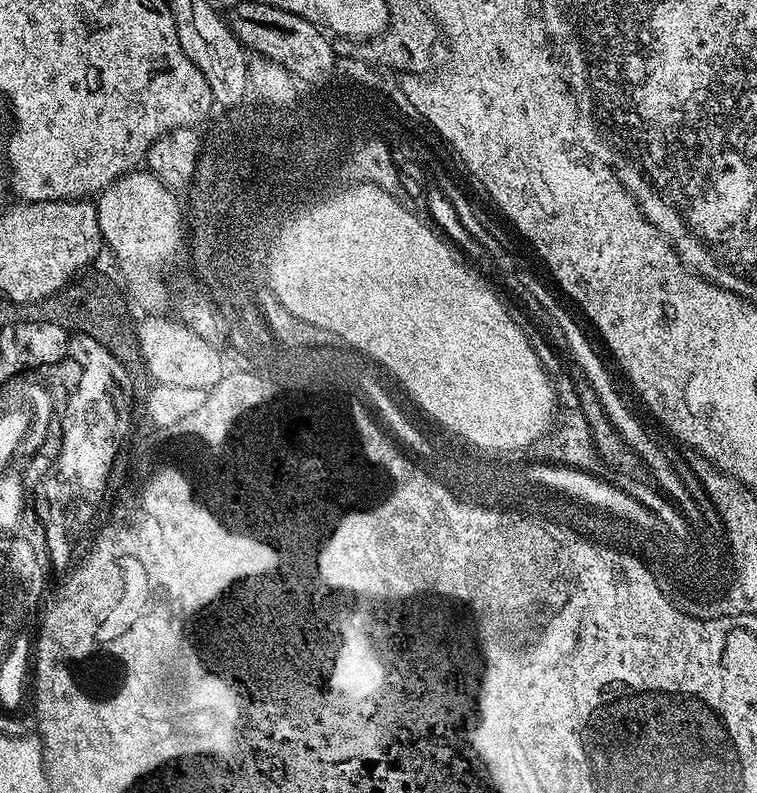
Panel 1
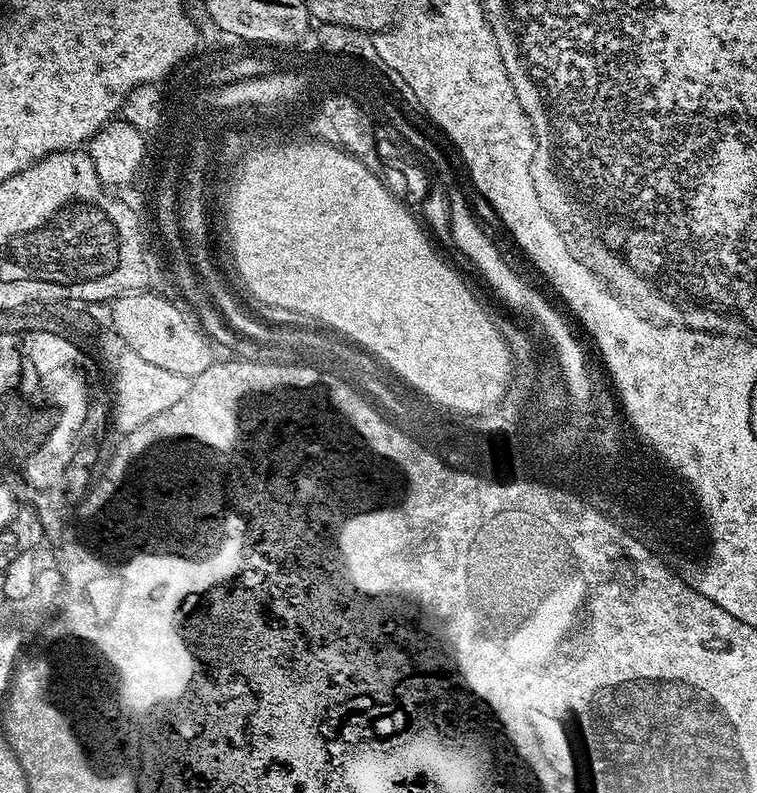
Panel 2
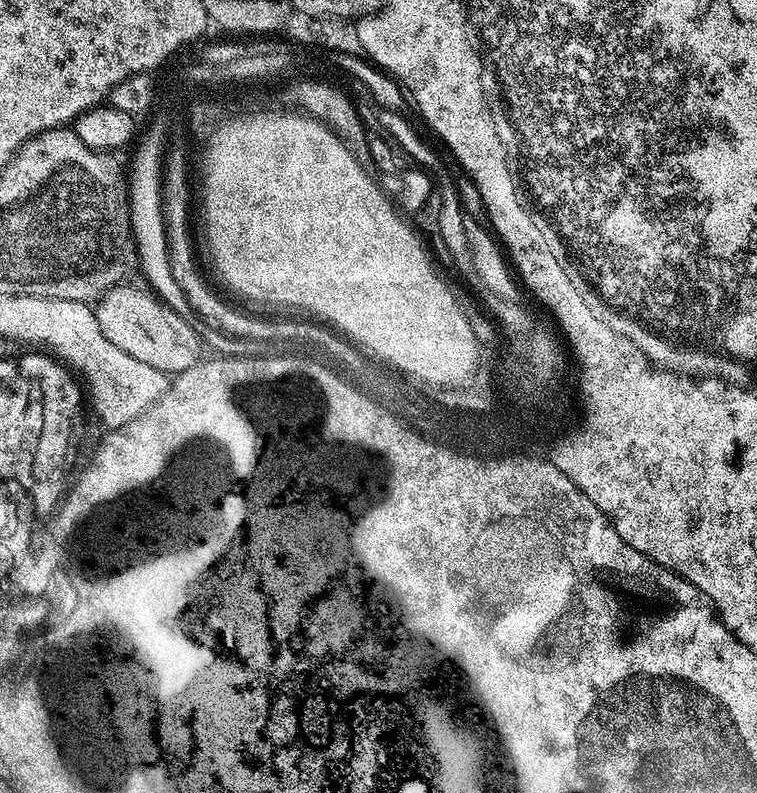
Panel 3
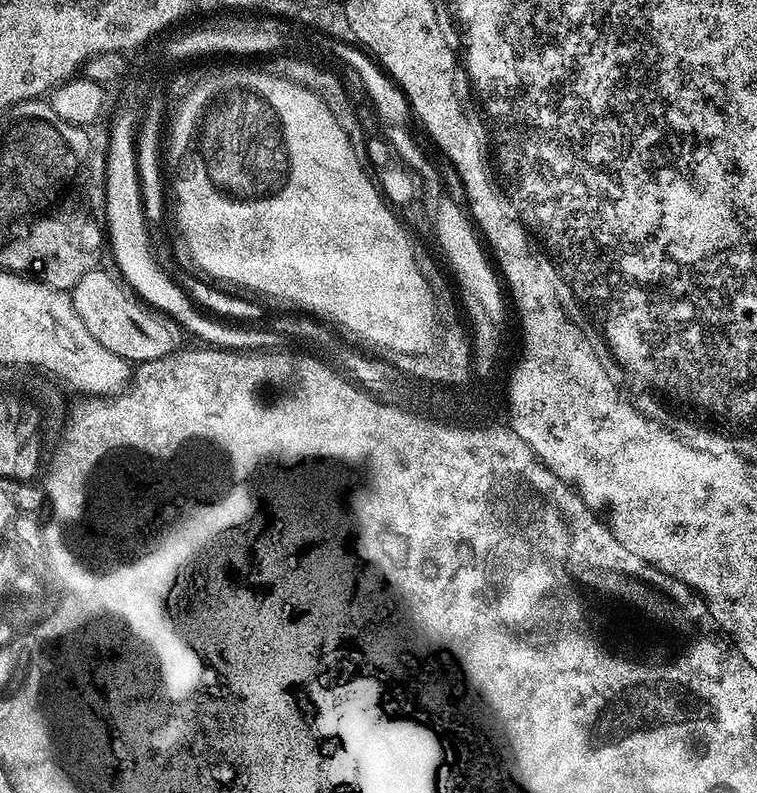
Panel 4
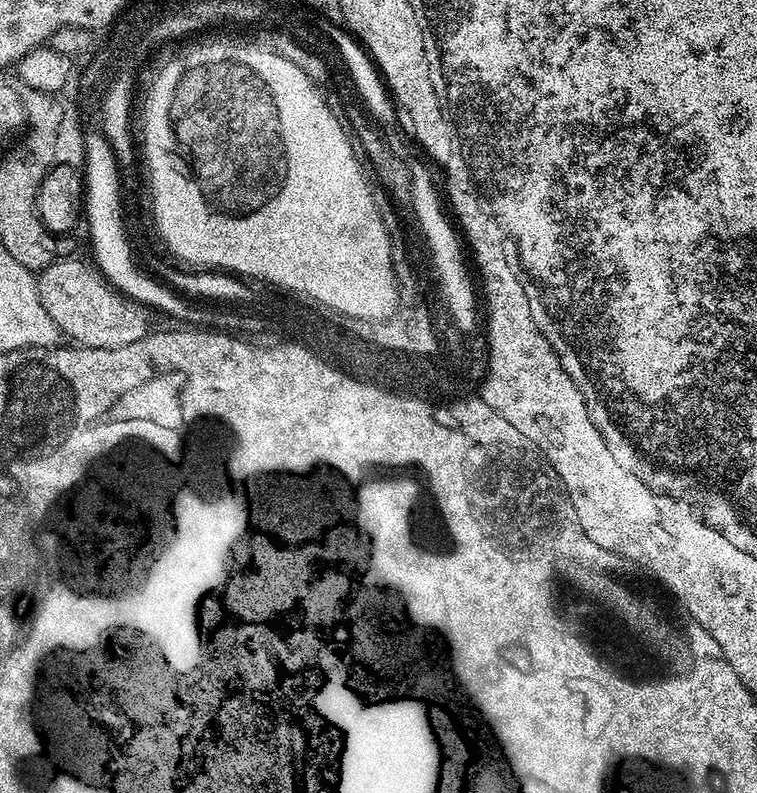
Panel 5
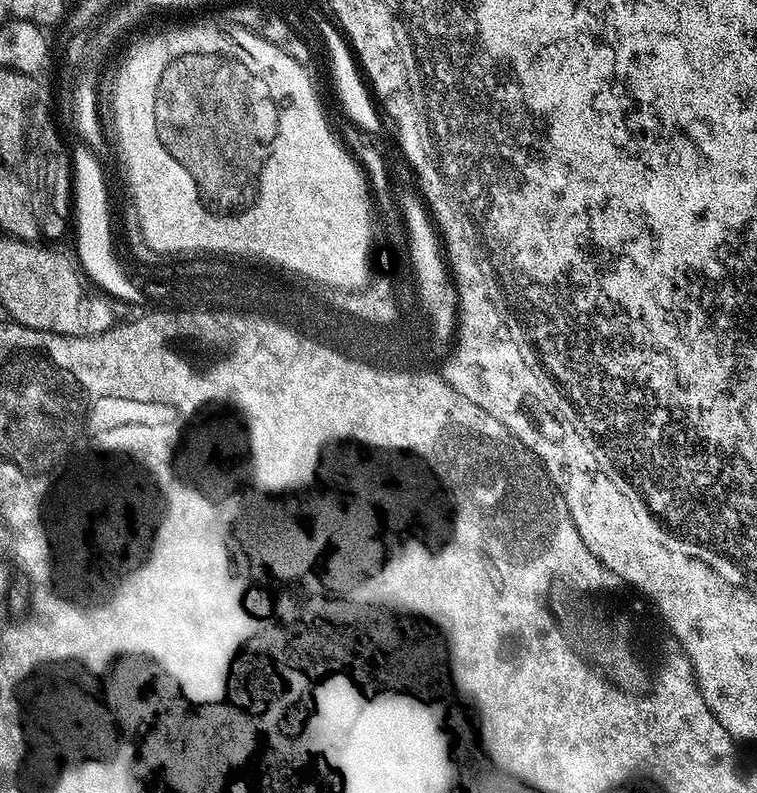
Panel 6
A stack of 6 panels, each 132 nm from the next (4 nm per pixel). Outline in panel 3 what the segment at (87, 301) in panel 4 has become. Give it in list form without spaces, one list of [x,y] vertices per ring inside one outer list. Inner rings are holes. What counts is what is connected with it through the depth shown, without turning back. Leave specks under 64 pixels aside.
[[[125,282],[111,288],[95,301],[94,311],[98,326],[102,326],[102,334],[106,334],[118,350],[126,350],[130,358],[138,358],[138,362],[146,362],[146,366],[154,366],[154,370],[165,374],[185,372],[197,364],[202,356],[200,335],[151,291],[143,287],[131,288],[130,284]]]

